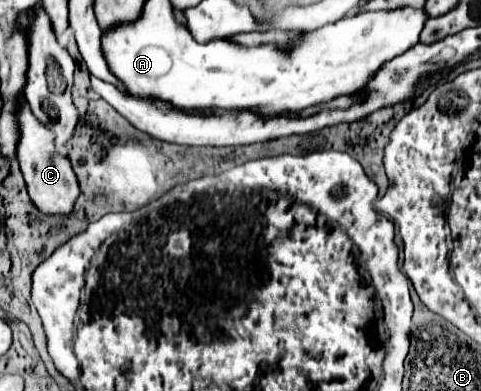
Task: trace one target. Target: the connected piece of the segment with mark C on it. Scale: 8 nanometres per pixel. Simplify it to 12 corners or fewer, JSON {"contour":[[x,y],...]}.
{"contour":[[22,99],[16,159],[42,213],[70,213],[80,191],[54,133]]}

